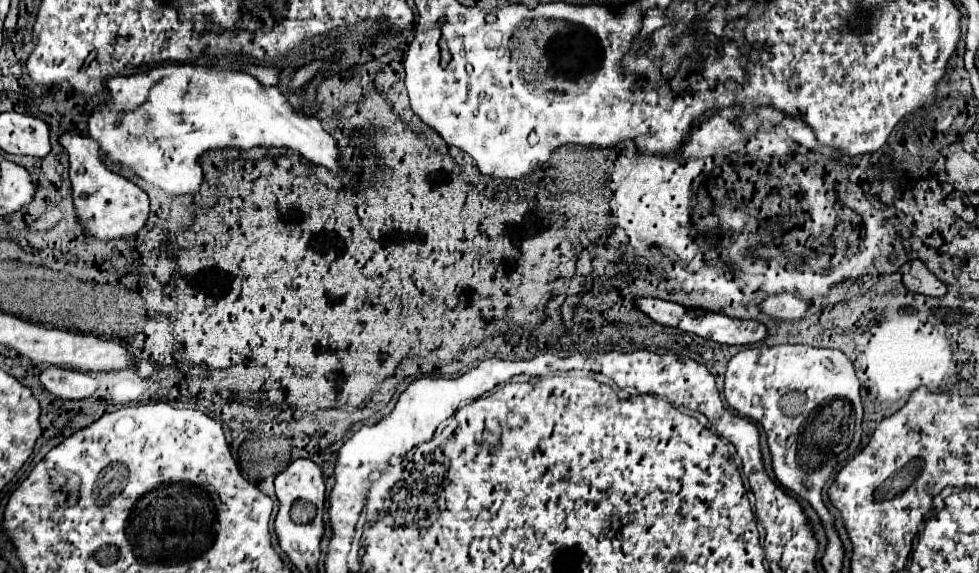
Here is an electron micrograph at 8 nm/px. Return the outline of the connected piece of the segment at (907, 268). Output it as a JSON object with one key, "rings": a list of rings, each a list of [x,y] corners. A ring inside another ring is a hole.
{"rings":[[[909,260],[901,266],[903,284],[909,292],[925,294],[925,296],[943,296],[947,286],[933,274],[921,260]]]}

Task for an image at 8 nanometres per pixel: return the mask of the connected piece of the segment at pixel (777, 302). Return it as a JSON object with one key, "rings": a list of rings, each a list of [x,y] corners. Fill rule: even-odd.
{"rings":[[[789,292],[773,294],[759,304],[759,310],[777,322],[799,322],[805,316],[807,308],[807,300]]]}

